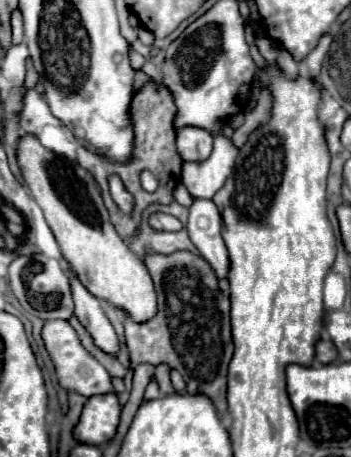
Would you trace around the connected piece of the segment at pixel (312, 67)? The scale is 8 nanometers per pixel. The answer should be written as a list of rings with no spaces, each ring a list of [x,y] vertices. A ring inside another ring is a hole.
[[[323,35],[321,41],[319,41],[319,45],[317,45],[317,47],[305,57],[305,61],[303,61],[303,65],[307,67],[305,73],[307,73],[307,77],[311,77],[313,81],[317,81],[317,77],[319,77],[321,61],[323,61],[323,57],[325,57],[329,45],[331,45],[331,37],[329,37],[329,35]]]

